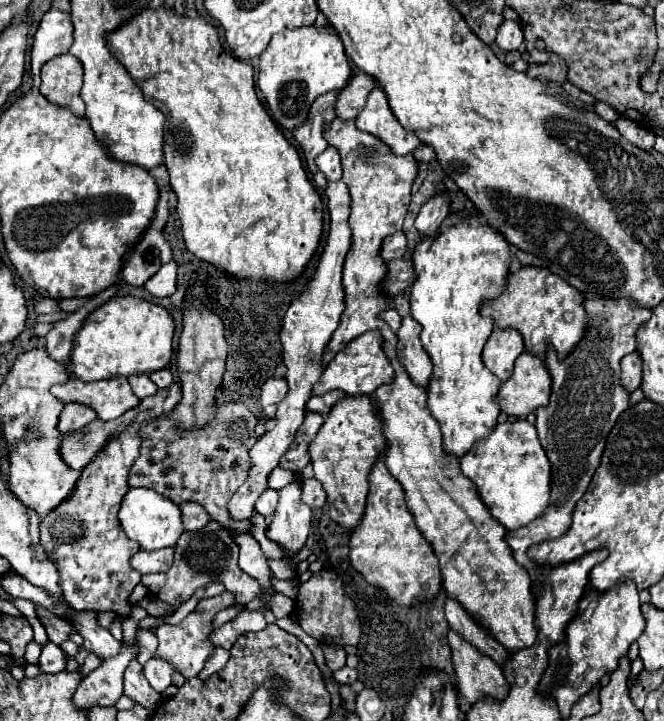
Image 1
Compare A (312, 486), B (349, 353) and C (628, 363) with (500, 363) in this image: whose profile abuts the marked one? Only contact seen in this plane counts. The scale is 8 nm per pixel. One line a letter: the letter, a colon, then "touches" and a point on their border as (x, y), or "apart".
A: apart
B: apart
C: apart

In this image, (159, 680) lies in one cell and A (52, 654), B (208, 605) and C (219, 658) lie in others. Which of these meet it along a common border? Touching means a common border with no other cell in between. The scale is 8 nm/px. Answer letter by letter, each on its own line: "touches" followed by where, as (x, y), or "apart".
A: apart
B: touches (166, 661)
C: apart

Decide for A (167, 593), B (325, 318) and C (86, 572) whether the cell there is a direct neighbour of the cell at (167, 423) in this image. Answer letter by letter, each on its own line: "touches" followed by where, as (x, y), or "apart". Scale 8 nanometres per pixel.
A: touches (220, 524)
B: touches (241, 485)
C: touches (137, 455)

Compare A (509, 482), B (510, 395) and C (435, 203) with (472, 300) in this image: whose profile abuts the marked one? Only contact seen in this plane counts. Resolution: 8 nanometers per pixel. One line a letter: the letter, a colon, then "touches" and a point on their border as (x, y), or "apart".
A: touches (477, 441)
B: touches (496, 396)
C: touches (439, 228)

